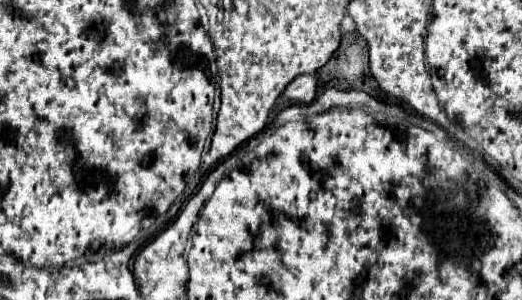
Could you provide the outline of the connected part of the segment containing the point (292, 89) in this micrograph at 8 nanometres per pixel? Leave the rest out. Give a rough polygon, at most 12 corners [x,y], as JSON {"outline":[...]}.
{"outline":[[316,75],[296,77],[282,93],[294,103],[310,103]]}

